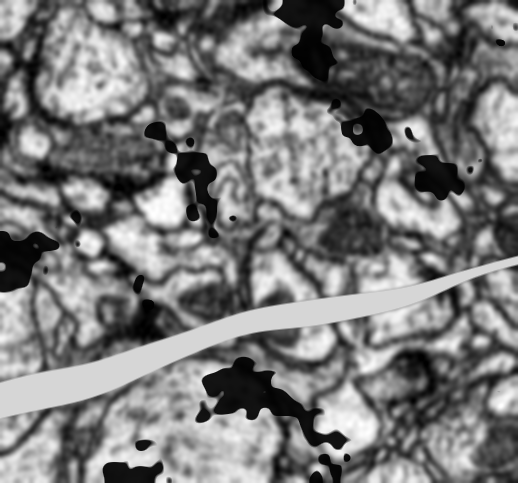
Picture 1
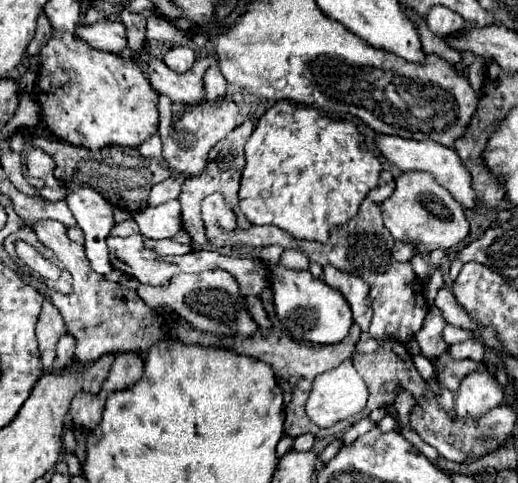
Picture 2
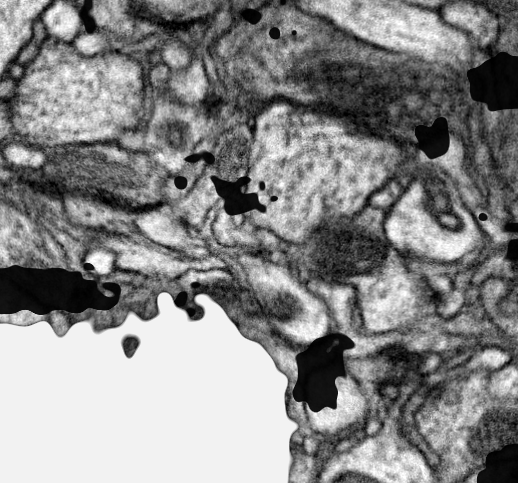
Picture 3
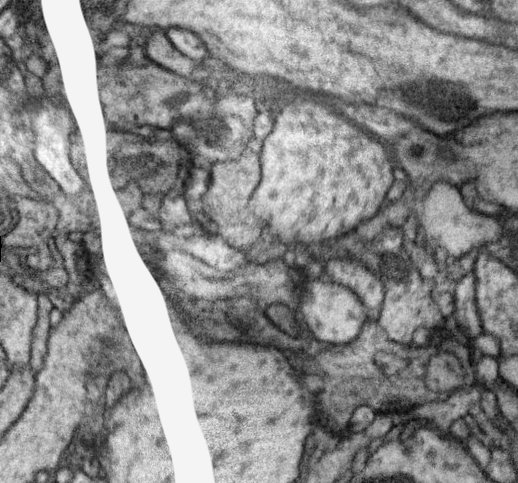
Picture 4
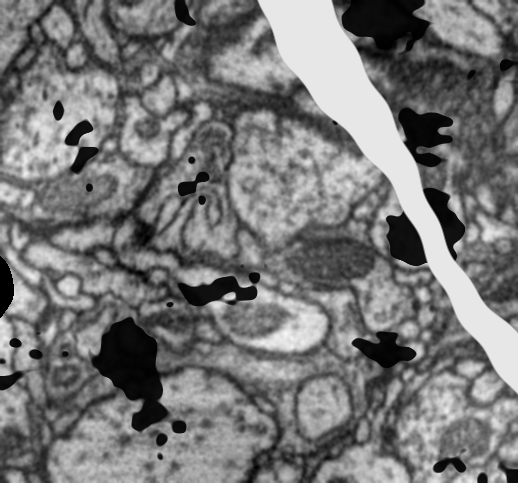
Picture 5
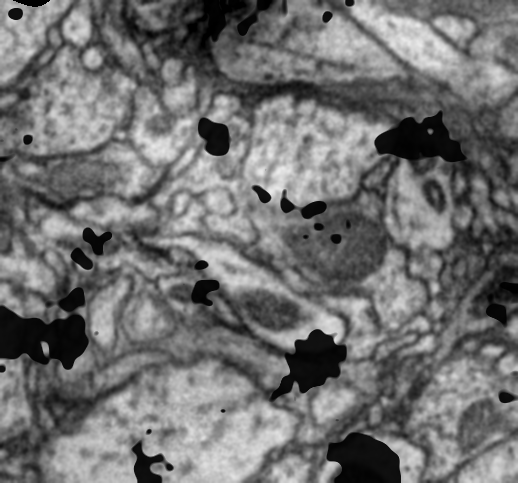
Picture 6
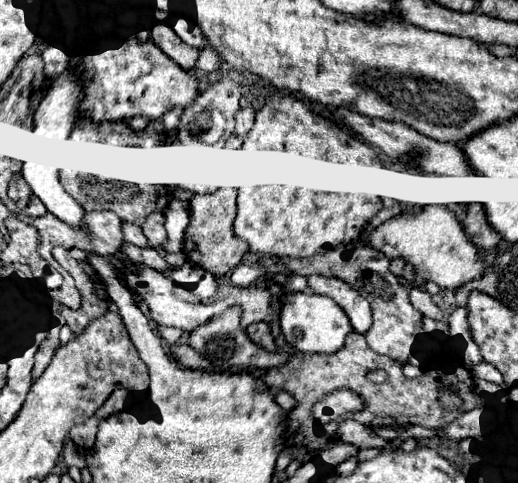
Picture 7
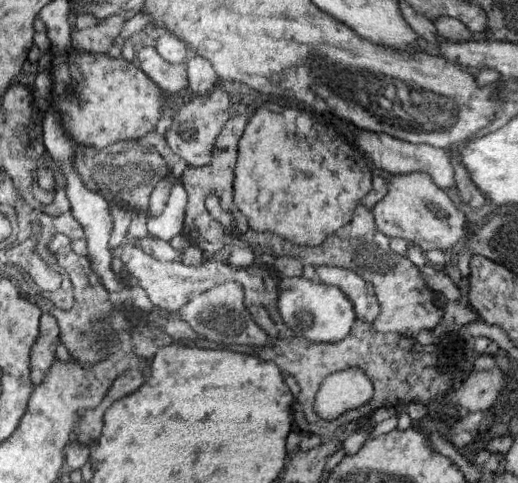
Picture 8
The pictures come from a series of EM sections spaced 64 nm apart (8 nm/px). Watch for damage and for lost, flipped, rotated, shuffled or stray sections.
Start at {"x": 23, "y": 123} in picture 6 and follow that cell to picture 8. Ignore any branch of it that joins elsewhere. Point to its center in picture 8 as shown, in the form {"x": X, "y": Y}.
{"x": 99, "y": 99}

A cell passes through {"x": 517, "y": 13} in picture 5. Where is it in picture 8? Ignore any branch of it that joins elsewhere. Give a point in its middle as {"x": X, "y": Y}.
{"x": 453, "y": 29}

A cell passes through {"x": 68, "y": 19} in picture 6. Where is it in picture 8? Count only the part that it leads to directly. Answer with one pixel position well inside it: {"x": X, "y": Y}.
{"x": 56, "y": 15}

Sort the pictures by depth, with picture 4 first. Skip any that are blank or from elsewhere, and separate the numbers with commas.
4, 7, 8, 2, 1, 3, 5, 6

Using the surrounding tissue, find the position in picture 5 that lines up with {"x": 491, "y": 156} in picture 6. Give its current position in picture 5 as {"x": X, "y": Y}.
{"x": 502, "y": 173}

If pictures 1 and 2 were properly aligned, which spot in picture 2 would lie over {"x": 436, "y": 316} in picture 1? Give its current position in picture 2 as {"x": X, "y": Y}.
{"x": 410, "y": 312}

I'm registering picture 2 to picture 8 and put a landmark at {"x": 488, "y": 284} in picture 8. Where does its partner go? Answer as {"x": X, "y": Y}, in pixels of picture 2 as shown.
{"x": 476, "y": 286}

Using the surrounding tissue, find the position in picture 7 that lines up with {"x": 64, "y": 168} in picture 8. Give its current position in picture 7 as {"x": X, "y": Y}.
{"x": 37, "y": 177}

